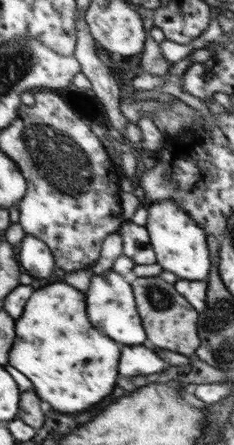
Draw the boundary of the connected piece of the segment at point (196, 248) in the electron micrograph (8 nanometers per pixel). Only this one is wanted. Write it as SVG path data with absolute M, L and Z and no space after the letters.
M164 200L152 204L146 227L151 235L152 245L156 245L158 264L162 269L176 273L182 279L202 281L210 275L212 261L208 249L207 231L200 227L177 201Z

